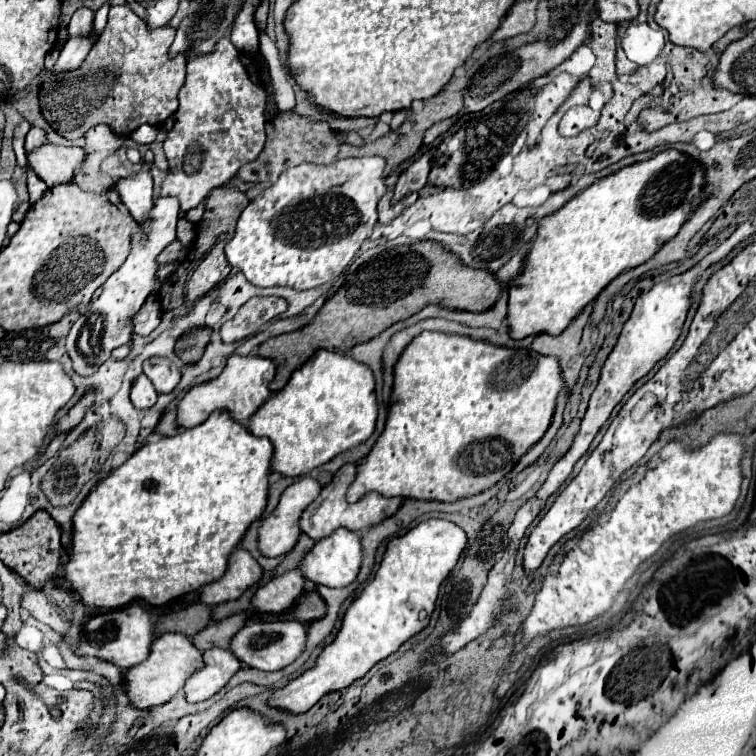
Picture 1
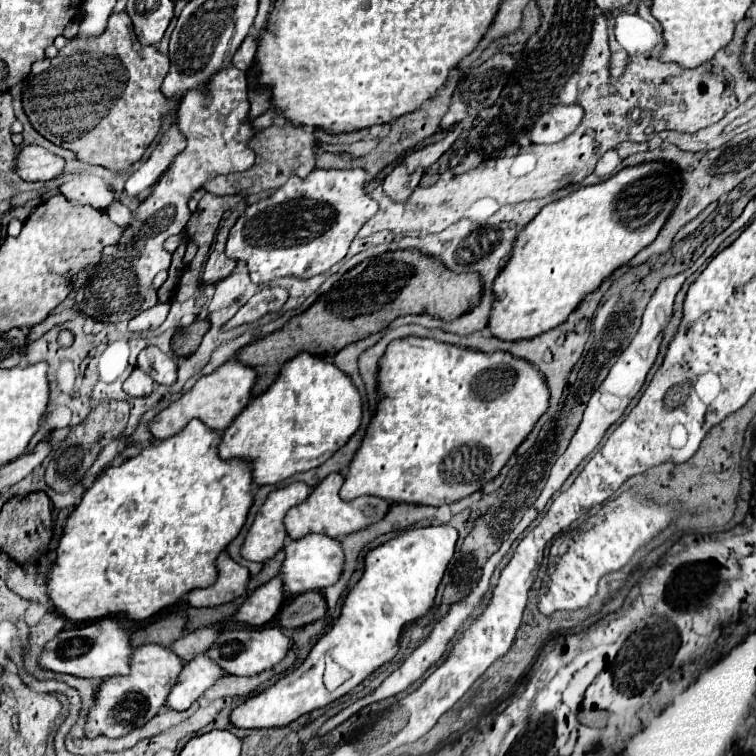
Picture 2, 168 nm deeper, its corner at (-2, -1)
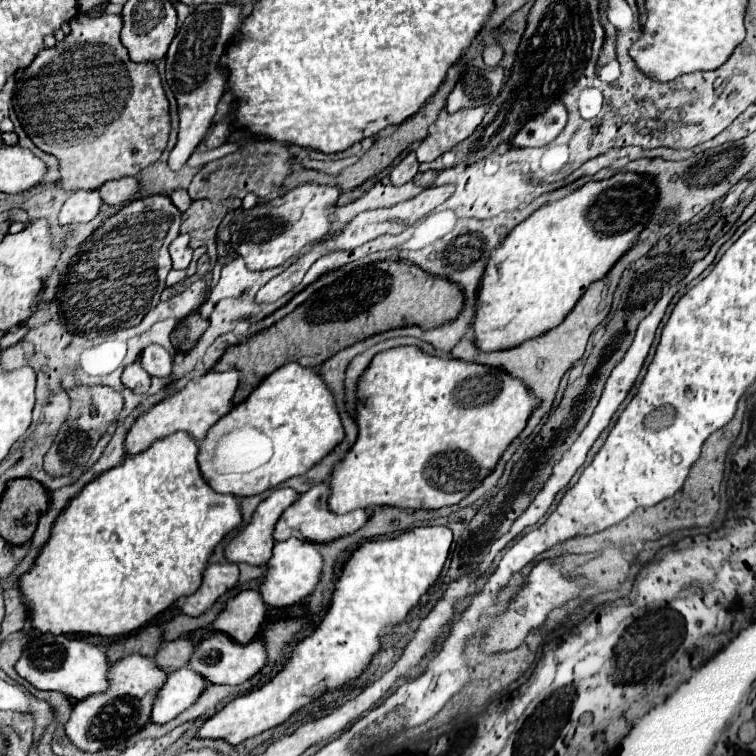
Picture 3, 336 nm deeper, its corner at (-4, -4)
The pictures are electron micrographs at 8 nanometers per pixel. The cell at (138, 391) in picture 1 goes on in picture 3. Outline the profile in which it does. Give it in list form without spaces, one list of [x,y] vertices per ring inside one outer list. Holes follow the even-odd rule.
[[[139,360],[125,368],[121,380],[123,380],[125,388],[129,388],[135,394],[147,394],[147,390],[151,388],[151,376],[143,370],[143,366],[139,364]]]

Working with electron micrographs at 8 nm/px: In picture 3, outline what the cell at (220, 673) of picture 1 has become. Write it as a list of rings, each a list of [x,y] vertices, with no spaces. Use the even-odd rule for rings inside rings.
[[[179,668],[173,674],[169,674],[167,682],[159,690],[157,700],[153,702],[151,720],[155,724],[171,722],[175,716],[191,708],[197,698],[207,688],[207,682],[197,672],[191,672],[191,668]]]

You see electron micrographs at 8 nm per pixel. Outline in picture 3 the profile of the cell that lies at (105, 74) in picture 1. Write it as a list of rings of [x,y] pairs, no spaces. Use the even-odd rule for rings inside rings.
[[[79,14],[69,26],[71,34],[63,42],[57,42],[55,48],[41,50],[33,64],[23,72],[15,86],[13,106],[31,140],[55,144],[51,154],[61,162],[63,188],[97,190],[109,180],[135,176],[161,156],[169,138],[169,102],[155,64],[133,62],[127,48],[121,44],[121,16]]]

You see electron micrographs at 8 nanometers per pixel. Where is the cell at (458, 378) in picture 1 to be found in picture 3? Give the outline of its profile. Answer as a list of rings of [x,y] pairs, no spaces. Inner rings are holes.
[[[397,346],[375,354],[359,380],[357,398],[359,436],[347,456],[333,468],[329,482],[329,508],[335,514],[371,506],[431,510],[459,504],[495,470],[507,446],[523,432],[533,410],[539,408],[539,398],[523,386],[523,380],[505,374],[505,370],[431,356],[417,346]]]

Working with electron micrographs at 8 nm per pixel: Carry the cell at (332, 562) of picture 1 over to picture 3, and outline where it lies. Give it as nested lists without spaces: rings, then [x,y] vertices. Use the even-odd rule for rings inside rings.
[[[289,538],[285,542],[277,542],[273,548],[273,558],[267,562],[265,580],[259,586],[263,600],[275,608],[287,608],[293,604],[301,604],[307,600],[319,584],[319,574],[323,572],[323,556],[315,548],[313,542]]]

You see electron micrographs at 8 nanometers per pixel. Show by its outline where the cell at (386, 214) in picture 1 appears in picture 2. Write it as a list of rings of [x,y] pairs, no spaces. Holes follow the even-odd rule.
[[[401,163],[401,165],[397,165],[397,167],[385,177],[385,181],[383,181],[383,191],[385,191],[389,197],[393,197],[395,201],[397,201],[397,199],[399,199],[399,201],[405,201],[405,197],[409,197],[409,193],[413,191],[413,187],[419,183],[421,175],[423,175],[423,169],[421,169],[421,167],[415,169],[413,173],[409,173],[407,165]]]

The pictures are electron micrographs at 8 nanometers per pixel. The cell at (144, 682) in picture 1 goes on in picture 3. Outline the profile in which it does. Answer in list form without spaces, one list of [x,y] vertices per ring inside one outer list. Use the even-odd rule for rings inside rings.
[[[131,654],[123,660],[117,660],[109,672],[111,686],[103,692],[91,694],[87,700],[75,704],[65,732],[71,742],[83,752],[97,752],[109,746],[121,746],[123,740],[131,738],[143,726],[151,722],[151,704],[159,694],[159,688],[167,680],[167,672],[157,666],[153,658]]]

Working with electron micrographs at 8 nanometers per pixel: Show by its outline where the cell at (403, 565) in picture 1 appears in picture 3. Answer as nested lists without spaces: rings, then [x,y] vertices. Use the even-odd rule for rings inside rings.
[[[423,526],[423,528],[413,528],[389,540],[375,540],[375,542],[361,544],[347,560],[343,568],[343,576],[339,578],[335,586],[329,612],[321,620],[319,628],[311,636],[307,636],[303,642],[299,642],[299,646],[291,652],[291,658],[285,664],[285,668],[271,682],[267,682],[259,690],[253,690],[229,702],[221,712],[211,716],[199,728],[199,736],[223,738],[229,744],[239,744],[247,738],[253,738],[269,728],[275,728],[287,722],[297,710],[319,700],[325,694],[325,690],[341,688],[343,684],[359,678],[361,672],[365,672],[367,666],[371,664],[373,656],[383,648],[383,636],[391,632],[395,626],[399,626],[407,618],[407,614],[419,604],[421,596],[427,594],[429,588],[435,584],[449,556],[451,542],[453,542],[453,534],[447,526]]]

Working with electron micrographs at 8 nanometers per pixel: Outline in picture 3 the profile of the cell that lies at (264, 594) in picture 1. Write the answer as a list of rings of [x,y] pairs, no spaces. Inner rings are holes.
[[[243,590],[233,600],[229,600],[227,608],[213,622],[215,630],[229,634],[239,644],[249,644],[261,632],[261,624],[265,622],[267,604],[257,590]]]

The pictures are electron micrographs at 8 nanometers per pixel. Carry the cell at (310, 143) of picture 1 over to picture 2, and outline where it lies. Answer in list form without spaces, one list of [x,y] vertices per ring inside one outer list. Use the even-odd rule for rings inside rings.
[[[285,123],[283,127],[267,127],[259,133],[255,133],[249,141],[249,149],[255,153],[255,163],[251,169],[243,173],[231,173],[225,177],[209,179],[203,189],[213,195],[253,195],[265,189],[277,189],[281,187],[291,175],[297,173],[297,177],[305,179],[311,169],[315,169],[315,139],[309,131],[303,131],[303,127],[293,127],[291,123]]]

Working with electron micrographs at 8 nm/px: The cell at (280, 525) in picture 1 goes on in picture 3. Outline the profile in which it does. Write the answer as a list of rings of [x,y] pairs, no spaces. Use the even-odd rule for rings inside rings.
[[[279,488],[271,492],[269,498],[257,506],[251,522],[225,546],[227,560],[235,564],[247,562],[253,566],[265,566],[273,556],[275,524],[283,510],[289,508],[297,496],[299,494],[293,488]]]

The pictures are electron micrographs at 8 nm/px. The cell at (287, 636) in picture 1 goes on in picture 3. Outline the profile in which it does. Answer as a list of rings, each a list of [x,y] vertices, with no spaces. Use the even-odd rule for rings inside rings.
[[[215,634],[215,636],[203,640],[195,648],[195,652],[191,656],[191,662],[189,662],[189,666],[195,672],[199,672],[207,682],[211,682],[211,684],[229,684],[229,686],[243,684],[245,680],[255,676],[265,664],[267,664],[267,648],[261,640],[253,640],[249,644],[237,644],[235,640],[231,640],[225,634]]]

